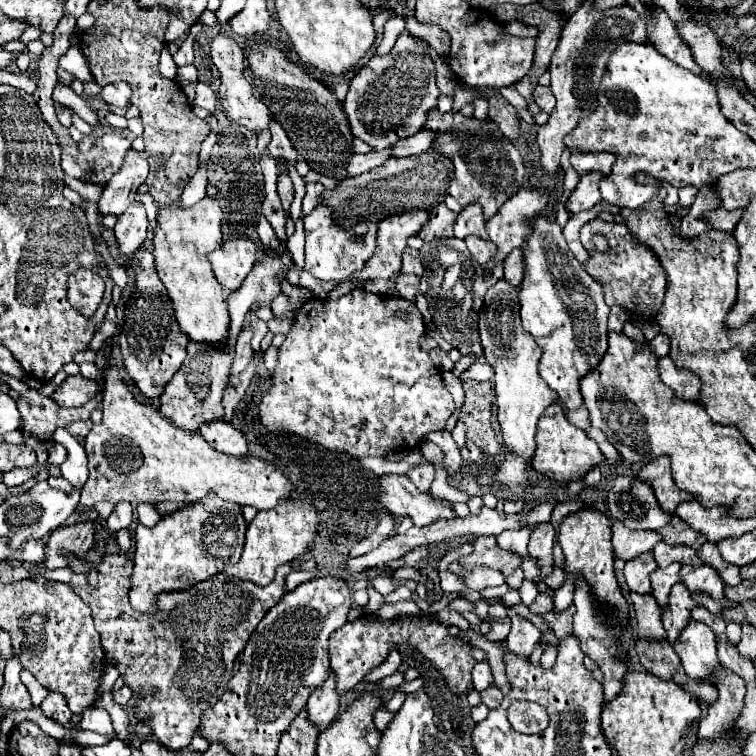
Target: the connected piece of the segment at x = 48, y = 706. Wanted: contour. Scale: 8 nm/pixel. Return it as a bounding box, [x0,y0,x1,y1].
[40,693,80,729]

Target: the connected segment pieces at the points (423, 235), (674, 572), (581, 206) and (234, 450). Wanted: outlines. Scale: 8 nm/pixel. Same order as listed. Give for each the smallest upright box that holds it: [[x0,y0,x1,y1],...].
[[418,203,456,241],[650,563,680,609],[566,173,602,215],[200,421,248,457]]

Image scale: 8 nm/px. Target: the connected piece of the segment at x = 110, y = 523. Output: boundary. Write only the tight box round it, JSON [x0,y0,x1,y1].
[106,505,134,531]

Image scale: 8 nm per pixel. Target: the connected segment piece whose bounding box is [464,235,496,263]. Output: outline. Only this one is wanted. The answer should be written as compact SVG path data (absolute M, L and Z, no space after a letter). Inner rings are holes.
M474 235L466 237L464 241L466 241L466 245L468 245L468 251L472 253L472 257L474 257L478 263L488 261L488 257L492 257L492 249L496 249L496 247L492 245L492 241L484 241L484 239L474 237Z

